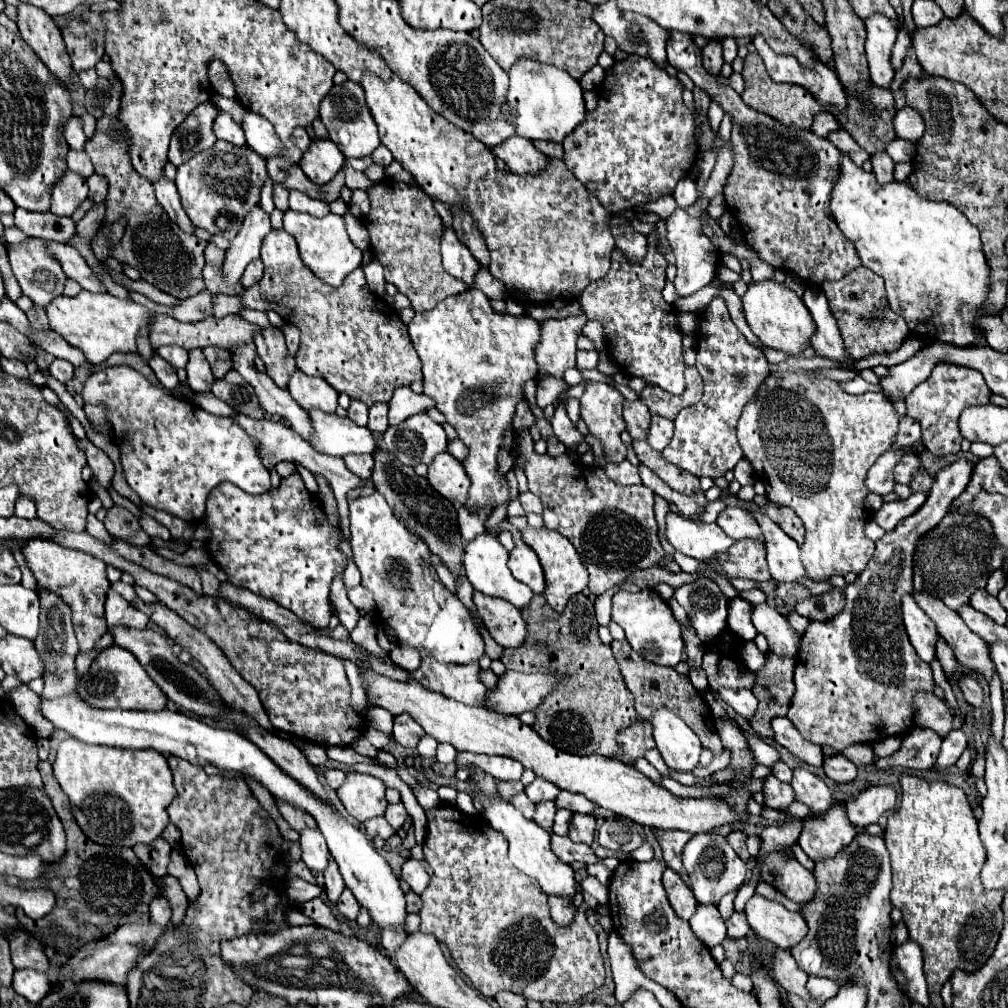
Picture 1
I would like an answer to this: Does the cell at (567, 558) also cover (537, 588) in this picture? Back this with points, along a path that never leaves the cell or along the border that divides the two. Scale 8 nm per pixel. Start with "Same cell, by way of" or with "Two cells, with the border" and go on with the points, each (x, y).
Two cells, with the border (521, 531), (522, 540), (534, 550), (536, 556), (540, 559), (546, 579), (546, 589), (543, 594)

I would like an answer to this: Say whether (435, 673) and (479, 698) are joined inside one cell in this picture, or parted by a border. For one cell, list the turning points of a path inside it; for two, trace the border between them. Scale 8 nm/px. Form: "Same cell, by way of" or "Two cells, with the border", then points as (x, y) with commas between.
Same cell, by way of (457, 692)

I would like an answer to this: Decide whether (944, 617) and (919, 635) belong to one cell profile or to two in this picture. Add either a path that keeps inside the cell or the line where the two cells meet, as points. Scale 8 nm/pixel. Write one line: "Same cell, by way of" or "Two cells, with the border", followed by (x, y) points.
Two cells, with the border (911, 594), (914, 597), (916, 604), (934, 621), (939, 637)

